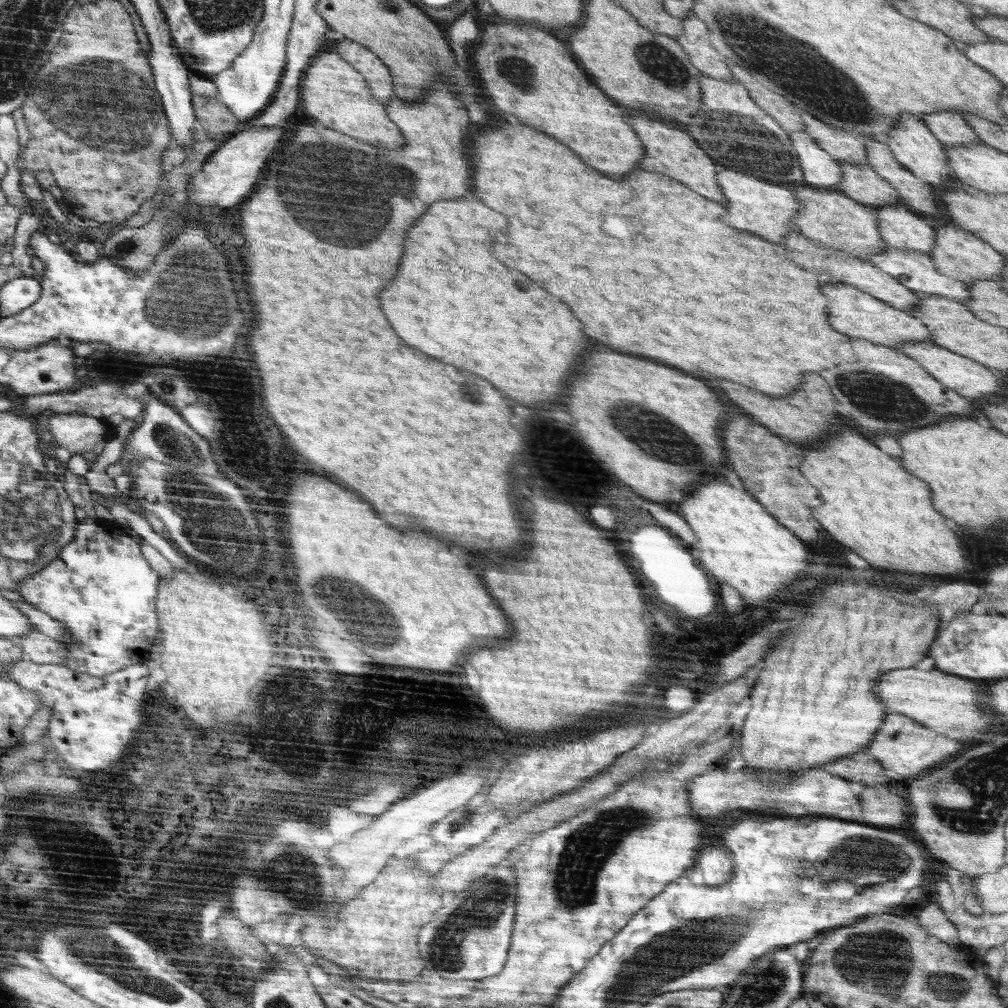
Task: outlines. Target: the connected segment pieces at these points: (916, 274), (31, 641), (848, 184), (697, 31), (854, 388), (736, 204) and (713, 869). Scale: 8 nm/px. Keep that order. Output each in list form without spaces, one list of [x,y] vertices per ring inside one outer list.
[[[888,245],[881,253],[872,255],[869,260],[874,266],[877,266],[882,272],[895,278],[902,286],[906,286],[910,290],[918,294],[938,295],[949,299],[954,299],[956,302],[965,304],[969,299],[966,283],[947,277],[941,272],[937,272],[937,268],[932,262],[931,256],[928,253],[923,253],[919,250],[908,250],[896,248]]]
[[[36,629],[19,637],[10,638],[21,647],[26,660],[35,663],[63,665],[65,647],[62,641],[50,638]]]
[[[837,160],[842,173],[842,189],[847,197],[857,200],[860,204],[876,206],[905,206],[899,192],[870,165],[853,165],[843,160]]]
[[[688,15],[682,20],[683,31],[675,36],[675,41],[682,45],[690,62],[710,78],[734,81],[728,68],[728,59],[712,45],[707,26],[696,15]]]
[[[850,338],[850,346],[858,356],[858,364],[840,364],[836,368],[822,370],[820,376],[828,382],[830,392],[836,396],[836,400],[842,404],[842,408],[860,426],[868,428],[868,431],[878,434],[878,436],[884,434],[897,437],[902,432],[926,428],[925,426],[930,426],[942,419],[950,417],[973,418],[981,414],[981,410],[976,410],[976,406],[972,406],[972,404],[976,404],[975,401],[968,400],[954,392],[954,390],[943,386],[934,377],[930,377],[930,374],[926,373],[915,360],[908,358],[905,354],[864,339]]]
[[[717,169],[717,183],[723,190],[728,206],[722,220],[726,226],[734,226],[752,234],[758,234],[764,240],[772,240],[776,244],[784,244],[784,238],[792,231],[799,231],[799,228],[791,222],[791,218],[800,210],[801,204],[797,201],[794,193],[786,186],[770,184],[764,179],[744,174],[742,171],[732,169]]]
[[[706,848],[700,852],[696,858],[698,860],[698,868],[702,870],[702,880],[708,886],[716,886],[722,882],[730,880],[732,874],[732,858],[730,858],[731,851],[728,848]]]

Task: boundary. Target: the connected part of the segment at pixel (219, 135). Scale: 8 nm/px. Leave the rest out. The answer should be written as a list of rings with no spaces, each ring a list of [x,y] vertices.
[[[193,96],[193,109],[208,139],[222,139],[241,129],[242,123],[218,99]]]

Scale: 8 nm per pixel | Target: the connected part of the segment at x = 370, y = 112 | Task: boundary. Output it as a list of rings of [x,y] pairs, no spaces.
[[[332,50],[317,54],[314,62],[305,70],[300,89],[306,112],[318,118],[324,126],[330,126],[332,130],[342,130],[352,138],[370,142],[374,146],[382,144],[392,150],[397,150],[407,141],[401,127],[396,126],[397,123],[393,120],[388,120],[385,105],[378,102],[364,75]]]

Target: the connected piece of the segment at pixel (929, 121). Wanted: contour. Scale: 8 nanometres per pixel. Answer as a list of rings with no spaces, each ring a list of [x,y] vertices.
[[[956,111],[931,112],[930,114],[923,114],[920,119],[944,146],[984,143],[962,118],[962,115]]]

